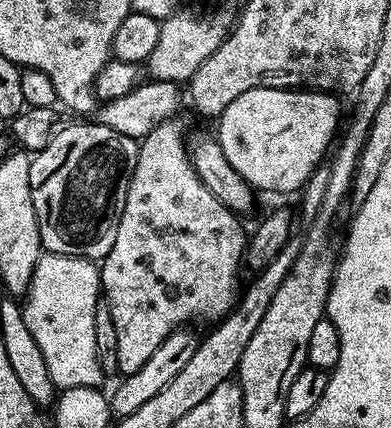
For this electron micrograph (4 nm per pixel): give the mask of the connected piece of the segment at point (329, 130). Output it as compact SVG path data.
M251 88L246 90L246 94L238 94L238 98L234 98L234 102L230 102L230 106L226 106L226 110L218 117L218 139L222 154L226 154L226 162L230 162L230 166L234 166L234 170L261 193L299 193L316 169L325 163L341 131L340 104L336 100L339 99L330 92L294 88Z

